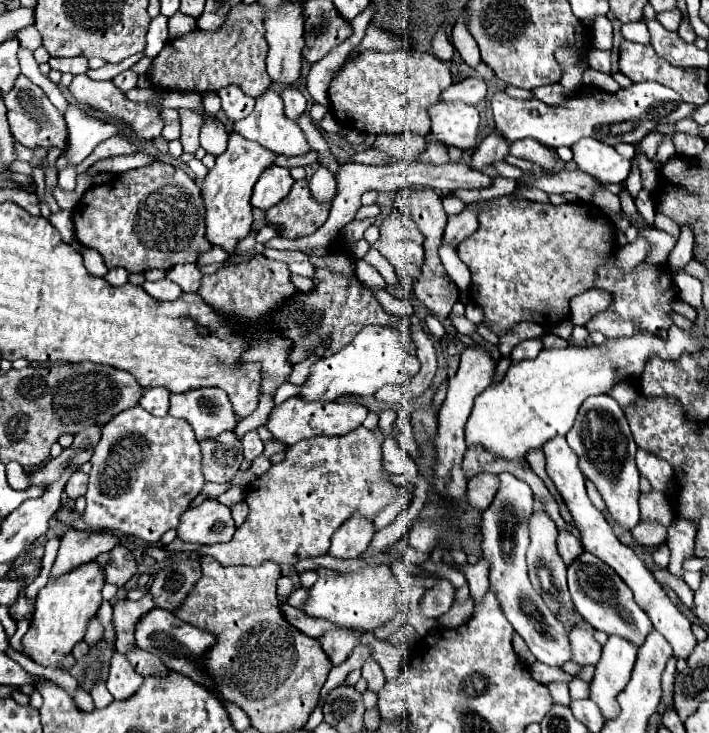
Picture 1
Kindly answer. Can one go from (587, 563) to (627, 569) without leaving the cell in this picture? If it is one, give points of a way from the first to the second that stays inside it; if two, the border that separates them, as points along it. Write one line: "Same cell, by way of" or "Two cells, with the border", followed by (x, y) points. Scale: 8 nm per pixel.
Two cells, with the border (584, 551), (594, 554), (619, 574), (621, 580), (633, 591), (635, 602), (642, 607), (645, 614), (651, 619), (654, 629)

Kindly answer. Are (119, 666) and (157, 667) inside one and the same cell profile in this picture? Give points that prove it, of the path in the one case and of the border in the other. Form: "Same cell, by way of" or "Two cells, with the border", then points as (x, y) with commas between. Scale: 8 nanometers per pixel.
Two cells, with the border (126, 654), (127, 658), (129, 659), (129, 662), (133, 665), (133, 668), (135, 668), (135, 670), (139, 674), (142, 674), (144, 677)

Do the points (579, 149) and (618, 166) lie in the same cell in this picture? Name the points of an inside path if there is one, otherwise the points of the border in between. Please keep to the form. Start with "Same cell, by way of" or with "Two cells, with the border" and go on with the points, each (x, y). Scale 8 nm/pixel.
Same cell, by way of (599, 168)

